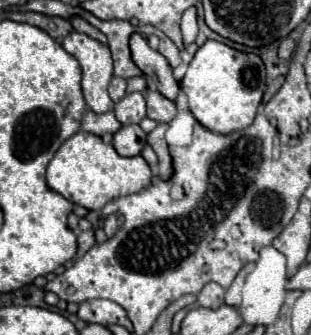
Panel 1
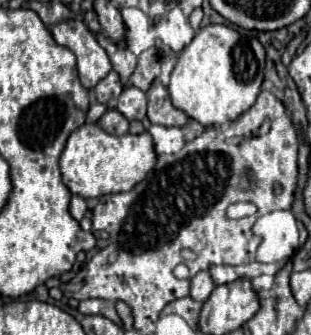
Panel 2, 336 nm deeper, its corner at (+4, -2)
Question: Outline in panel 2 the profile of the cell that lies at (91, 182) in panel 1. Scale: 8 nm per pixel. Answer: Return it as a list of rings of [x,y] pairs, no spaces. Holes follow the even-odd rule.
[[[84,123],[82,127],[78,127],[68,137],[68,143],[60,155],[60,171],[64,185],[72,191],[72,195],[80,195],[84,199],[130,191],[150,173],[154,163],[156,151],[148,131],[140,135],[110,135],[100,129],[98,123]]]

